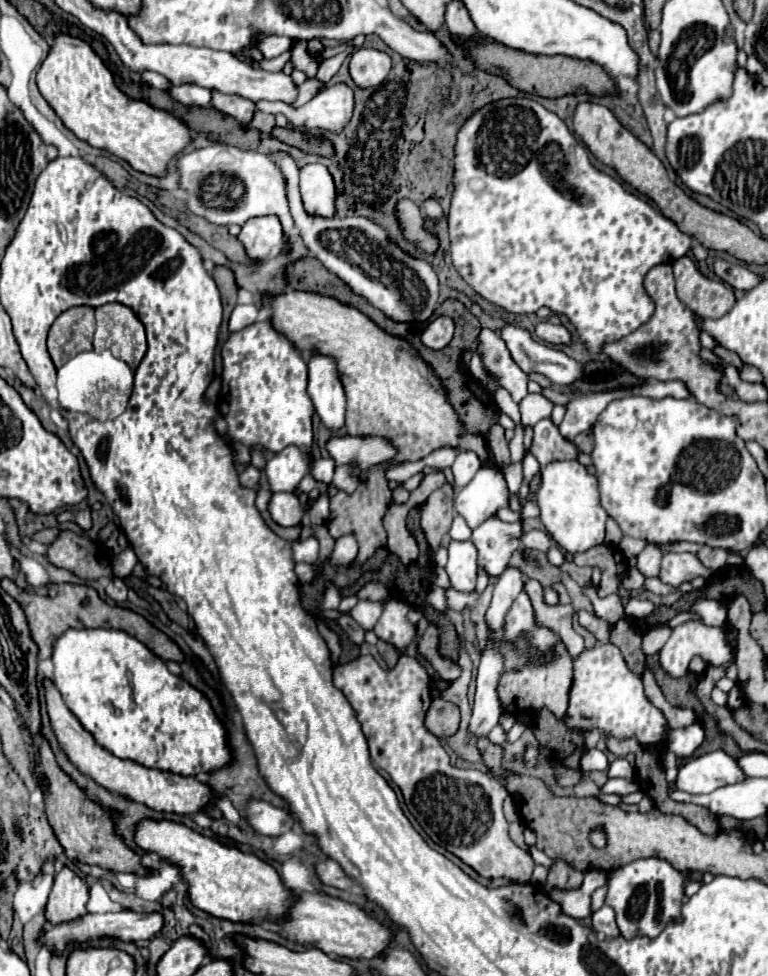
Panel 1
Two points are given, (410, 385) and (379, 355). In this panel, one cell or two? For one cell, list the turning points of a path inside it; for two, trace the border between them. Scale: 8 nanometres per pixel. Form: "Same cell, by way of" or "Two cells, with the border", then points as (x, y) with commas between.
Same cell, by way of (387, 363)

